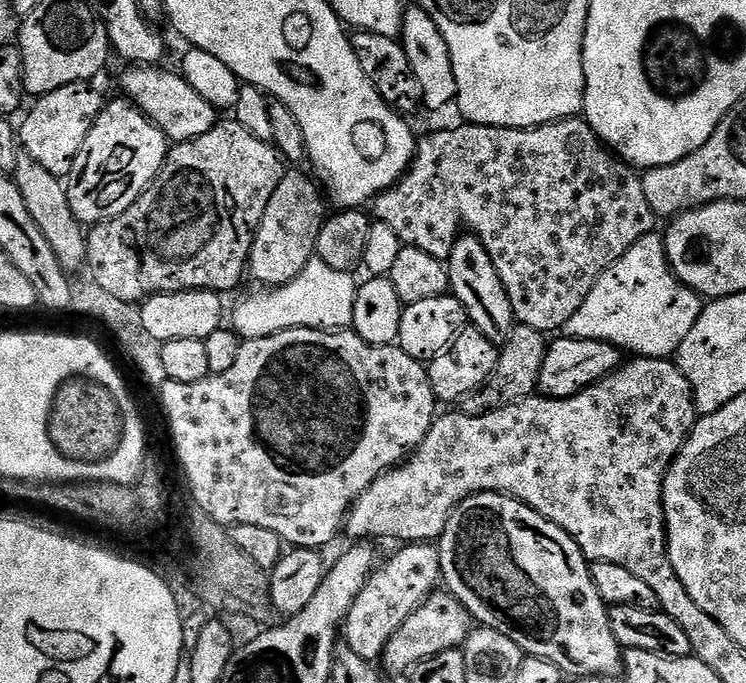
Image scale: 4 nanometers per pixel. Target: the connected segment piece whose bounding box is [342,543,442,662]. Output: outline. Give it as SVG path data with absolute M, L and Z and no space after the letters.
M431 543L404 544L401 549L401 552L394 553L385 564L383 561L368 577L366 586L362 586L362 594L358 594L358 598L350 606L348 616L342 625L343 643L348 644L350 650L354 650L354 654L373 662L379 661L383 657L386 646L390 642L390 638L394 638L398 626L402 626L402 622L406 622L406 618L410 618L410 614L414 614L414 610L418 610L418 606L422 606L425 600L437 591L442 580L439 547L433 546Z

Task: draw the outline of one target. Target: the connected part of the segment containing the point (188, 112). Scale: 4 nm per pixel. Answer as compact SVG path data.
M132 66L124 76L123 95L137 108L144 111L152 123L160 127L169 141L181 144L194 138L202 138L206 130L218 123L218 110L186 83L183 75L163 72L160 66Z

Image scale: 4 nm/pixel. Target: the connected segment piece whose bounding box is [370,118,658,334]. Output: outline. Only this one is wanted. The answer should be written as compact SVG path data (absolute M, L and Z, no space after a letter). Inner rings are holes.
M583 118L556 120L552 124L543 124L537 128L491 128L467 122L461 125L461 128L452 128L449 132L421 135L416 146L416 157L412 160L408 171L397 184L387 188L371 201L370 209L372 208L373 212L371 215L379 223L390 226L390 230L398 234L398 238L406 248L426 250L426 254L442 261L447 261L451 248L461 235L460 223L464 223L466 226L464 228L481 240L482 246L493 259L494 267L501 276L502 286L509 296L510 306L513 307L515 323L525 324L545 334L559 333L566 326L566 322L570 322L570 318L578 314L578 306L586 302L586 294L594 290L594 282L598 282L600 275L610 266L614 266L614 262L618 262L618 258L622 258L622 254L626 254L626 250L630 250L630 246L638 242L638 238L642 238L657 227L658 218L650 210L650 202L646 202L646 190L642 190L641 173L613 155Z

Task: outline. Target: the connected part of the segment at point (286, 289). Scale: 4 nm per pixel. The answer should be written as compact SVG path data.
M313 258L309 264L302 270L302 274L298 274L290 282L281 284L279 286L269 287L267 290L256 290L253 296L248 296L240 305L236 308L236 313L231 313L230 324L234 329L237 336L240 337L241 341L253 340L254 338L266 338L270 334L275 332L285 332L291 328L322 328L325 330L344 330L349 327L354 318L354 298L356 297L356 290L358 287L358 280L355 280L357 277L350 272L343 272L342 270L334 270L331 266L326 266L326 262L322 262L319 258Z

